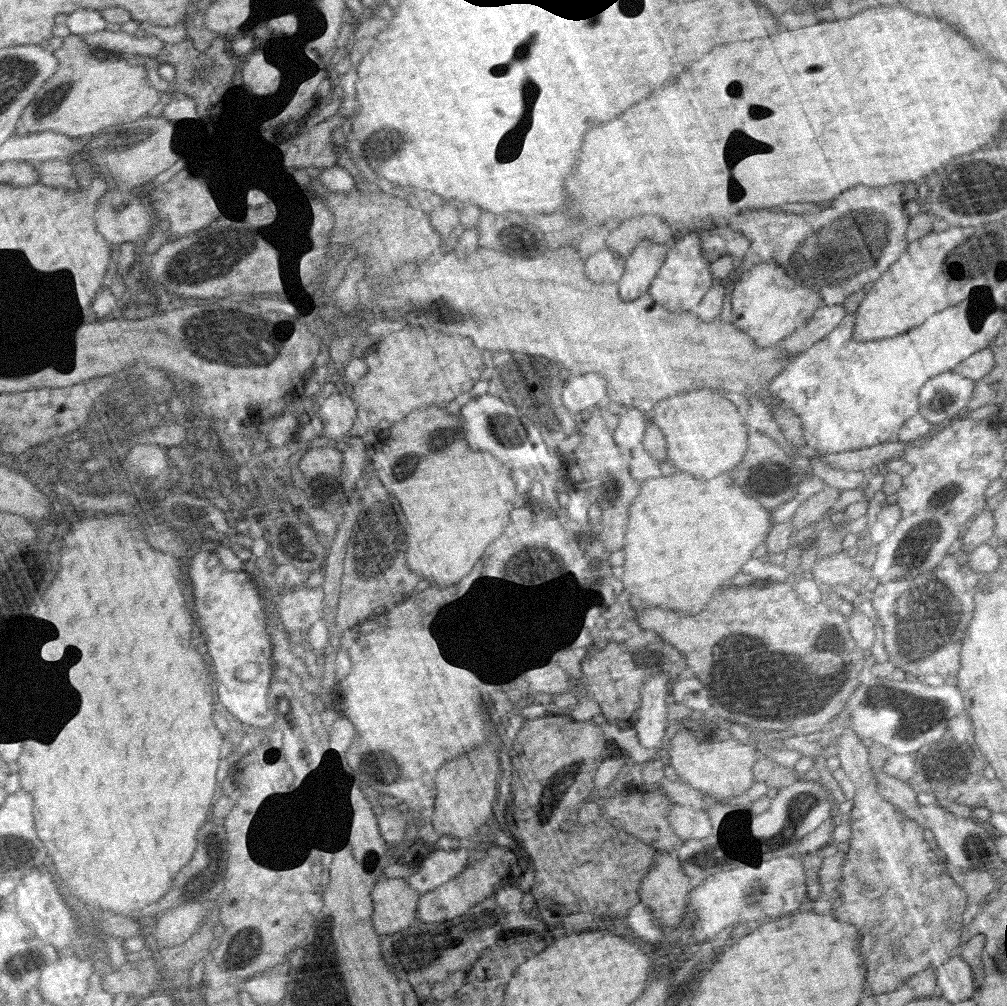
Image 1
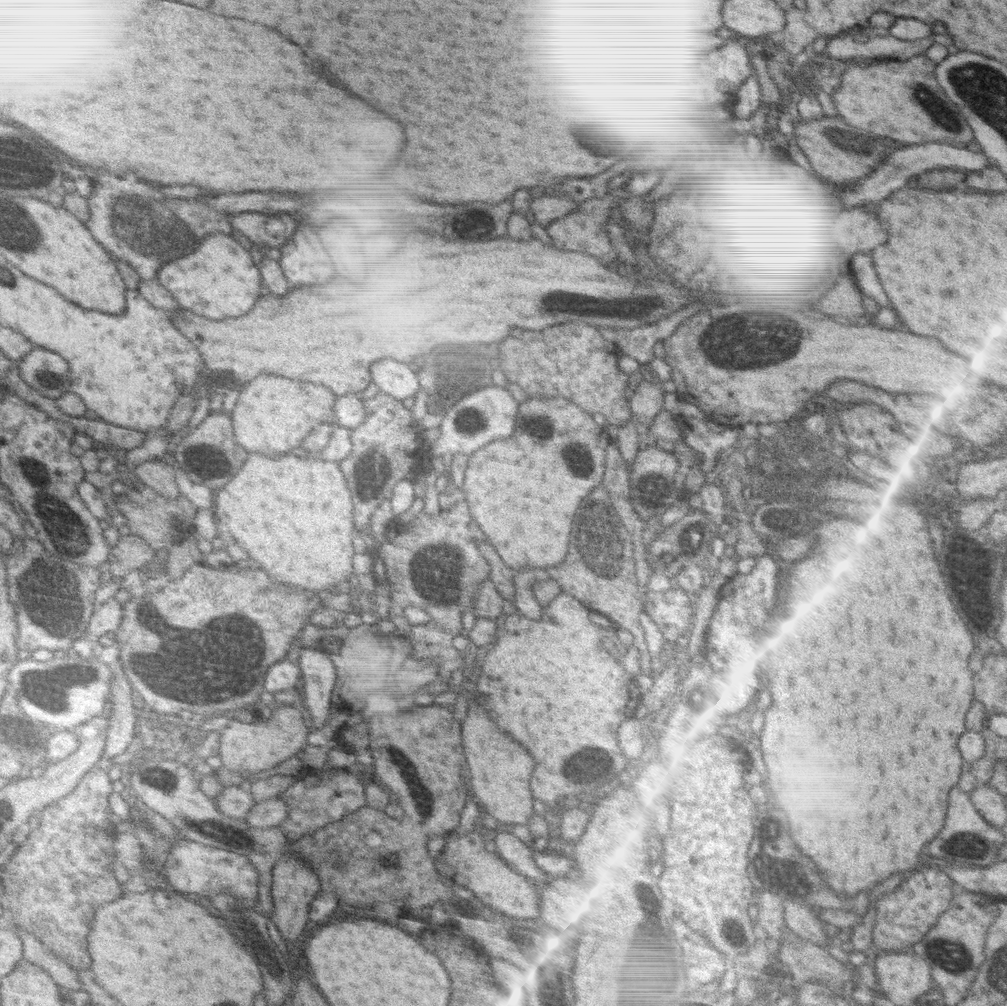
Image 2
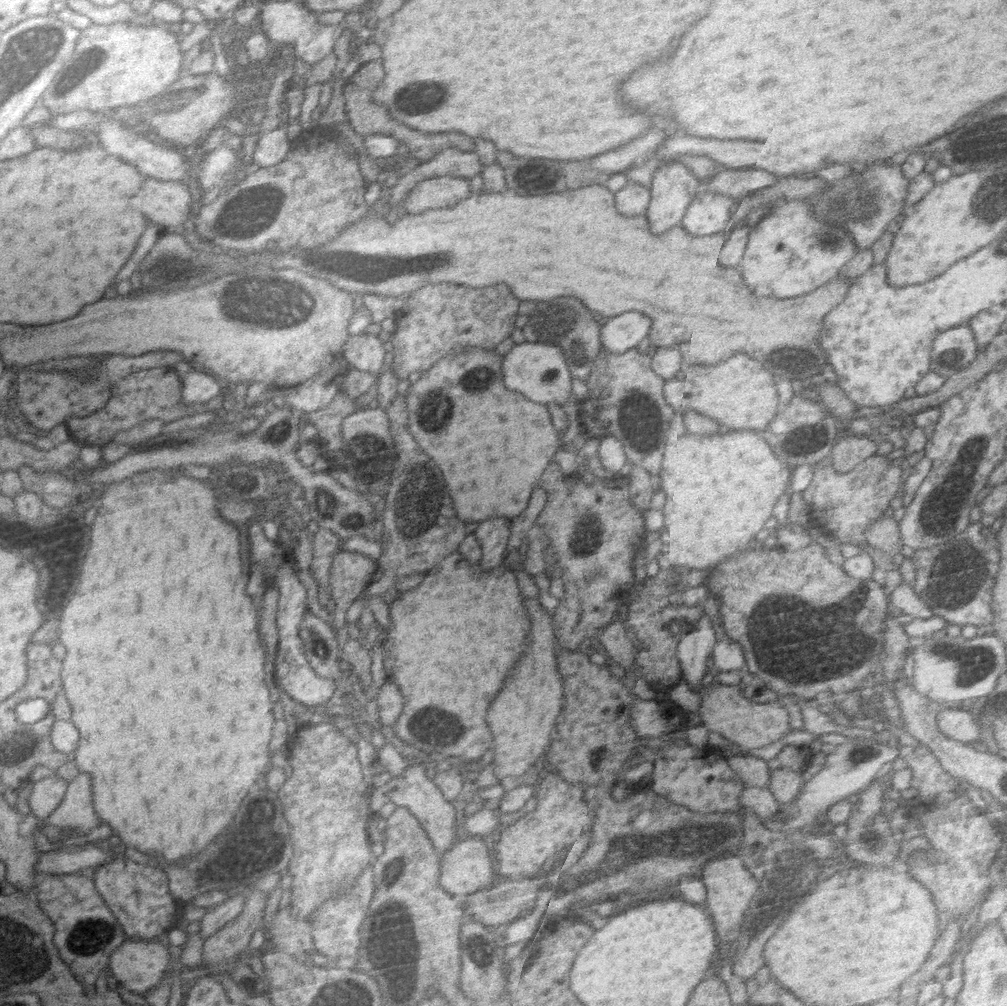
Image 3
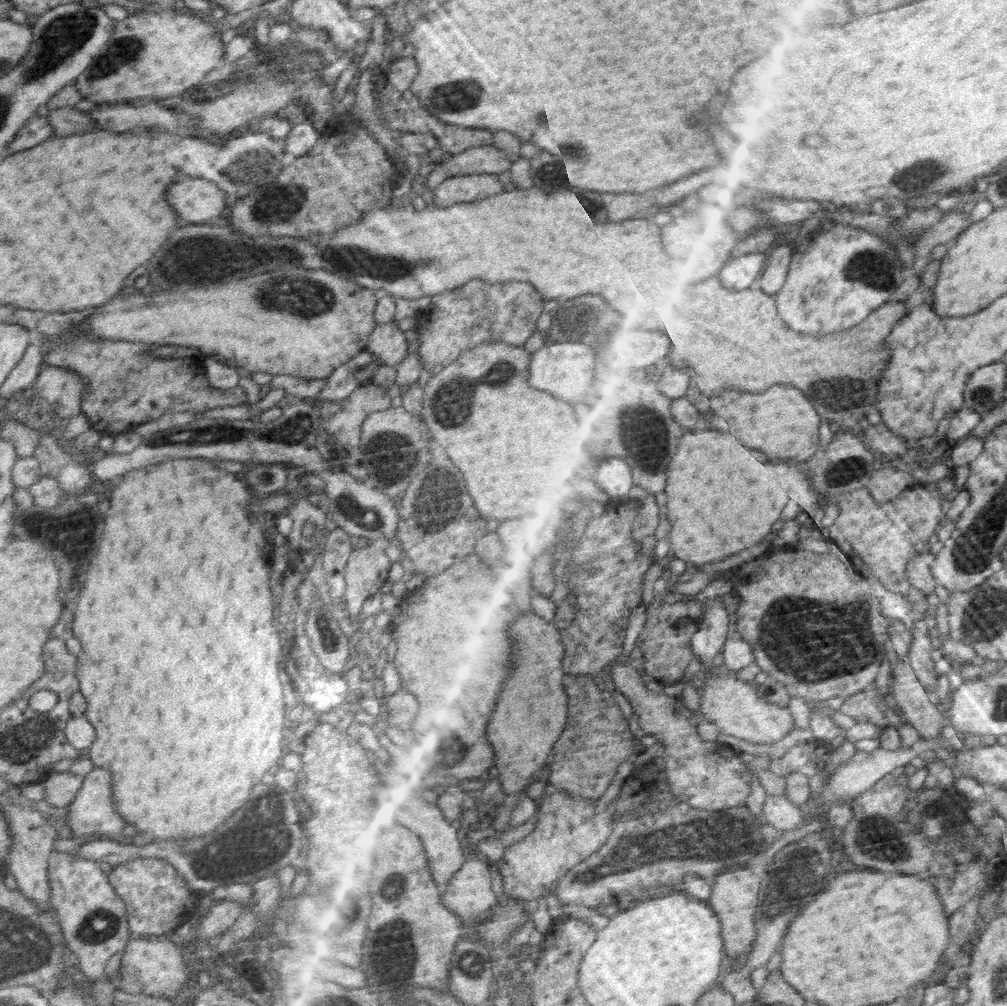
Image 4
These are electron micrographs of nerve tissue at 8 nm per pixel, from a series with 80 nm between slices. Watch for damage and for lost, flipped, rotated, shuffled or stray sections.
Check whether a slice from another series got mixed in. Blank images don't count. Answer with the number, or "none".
none

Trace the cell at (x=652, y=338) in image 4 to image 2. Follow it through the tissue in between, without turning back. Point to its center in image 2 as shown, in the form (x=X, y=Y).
(x=397, y=379)

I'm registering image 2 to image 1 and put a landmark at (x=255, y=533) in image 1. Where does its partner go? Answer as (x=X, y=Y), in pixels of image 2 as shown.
(x=722, y=533)

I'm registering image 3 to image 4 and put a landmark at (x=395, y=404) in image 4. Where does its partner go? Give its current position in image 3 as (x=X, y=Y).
(x=375, y=407)

